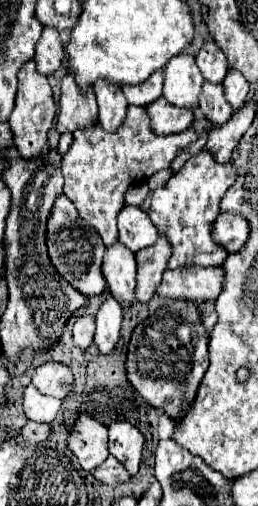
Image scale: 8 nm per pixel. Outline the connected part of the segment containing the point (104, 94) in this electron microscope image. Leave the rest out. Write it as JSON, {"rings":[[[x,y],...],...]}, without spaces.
{"rings":[[[98,80],[94,82],[94,94],[98,100],[98,126],[108,132],[118,130],[128,112],[128,100],[124,98],[120,86]]]}

